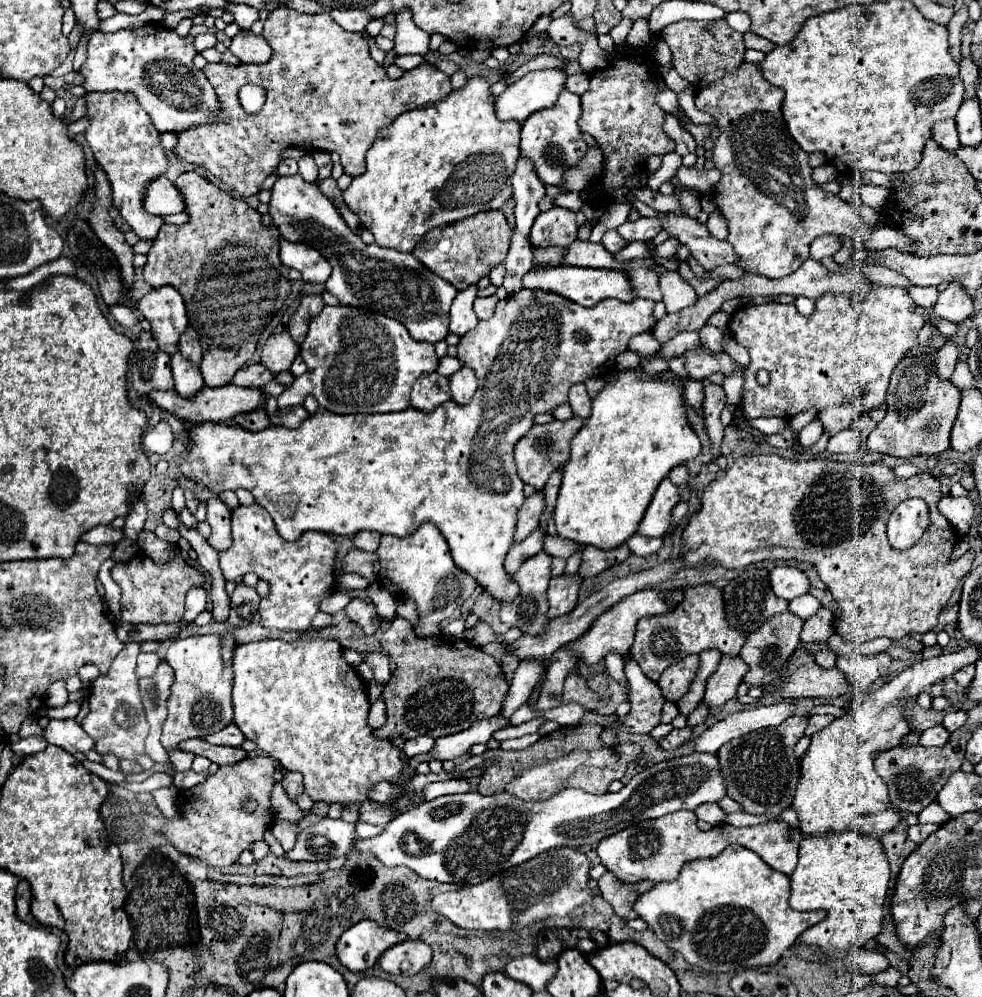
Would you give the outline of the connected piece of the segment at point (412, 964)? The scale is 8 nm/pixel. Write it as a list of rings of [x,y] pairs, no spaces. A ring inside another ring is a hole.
[[[403,941],[387,949],[379,965],[385,973],[391,975],[405,975],[405,977],[415,977],[423,969],[427,969],[431,963],[431,947],[425,945],[423,941]]]

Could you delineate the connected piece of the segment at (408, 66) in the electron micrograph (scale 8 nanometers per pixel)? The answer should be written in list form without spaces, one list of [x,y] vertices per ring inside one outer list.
[[[403,55],[397,56],[394,65],[401,67],[405,71],[409,71],[425,63],[429,62],[421,55]]]

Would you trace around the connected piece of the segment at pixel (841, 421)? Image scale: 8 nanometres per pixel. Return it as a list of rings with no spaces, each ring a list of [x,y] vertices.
[[[841,405],[841,407],[829,407],[823,413],[819,413],[819,421],[823,423],[823,429],[829,435],[835,435],[843,429],[849,429],[853,419],[861,413],[861,409],[857,405]]]

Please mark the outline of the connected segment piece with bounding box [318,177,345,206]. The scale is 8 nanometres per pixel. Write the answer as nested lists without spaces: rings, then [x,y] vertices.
[[[332,177],[321,180],[318,188],[322,192],[322,194],[325,195],[332,202],[340,204],[339,206],[345,205],[342,197],[342,192],[338,188],[336,180],[334,180]]]

